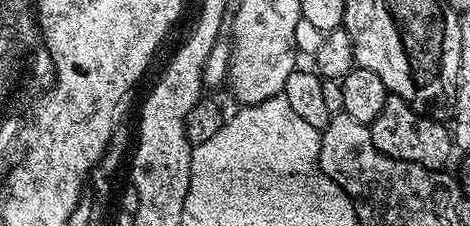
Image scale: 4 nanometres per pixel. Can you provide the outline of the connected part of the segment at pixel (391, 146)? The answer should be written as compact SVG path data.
M388 94L385 109L381 109L381 117L377 117L377 121L369 125L373 145L381 153L394 159L416 163L431 171L444 170L448 166L446 163L451 159L451 151L453 152L453 135L448 124L446 127L427 115L430 114L420 113L401 97Z

